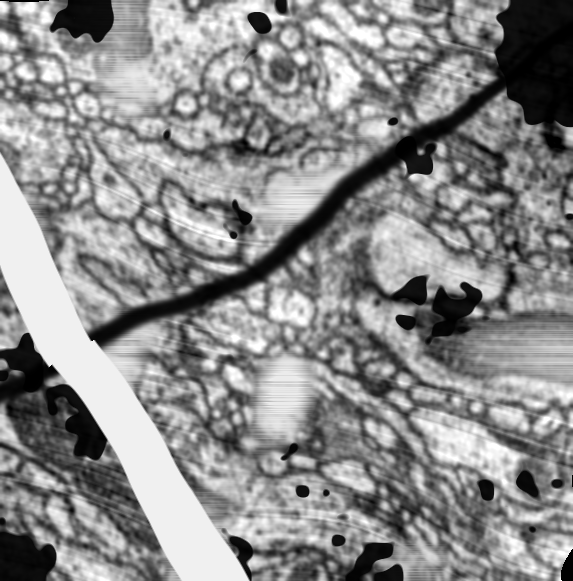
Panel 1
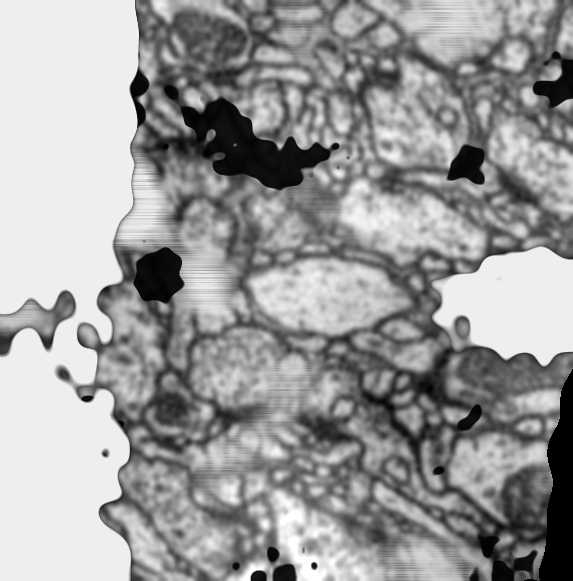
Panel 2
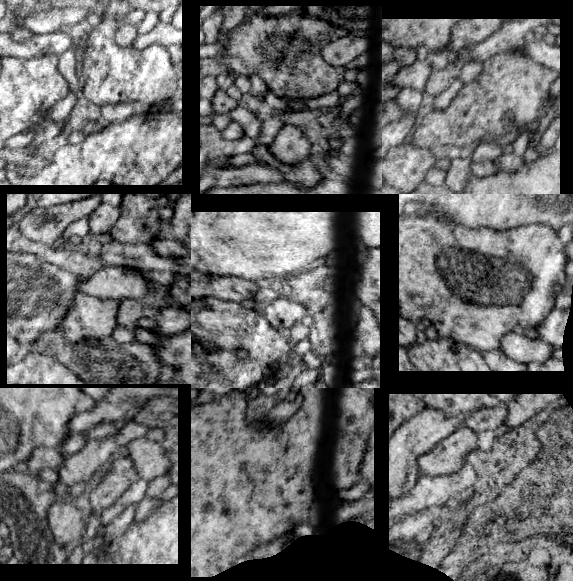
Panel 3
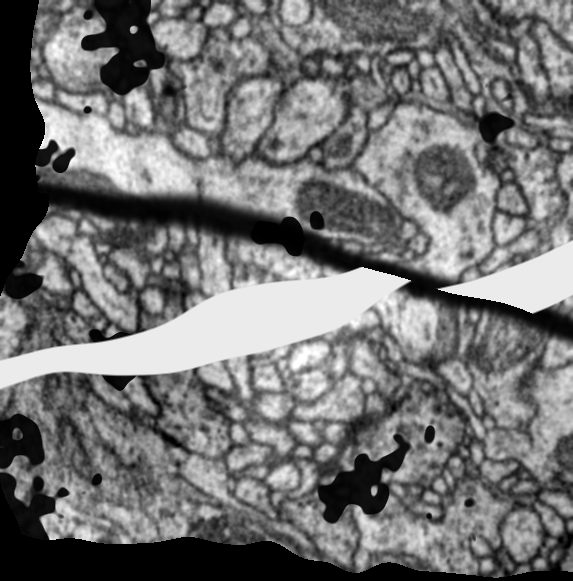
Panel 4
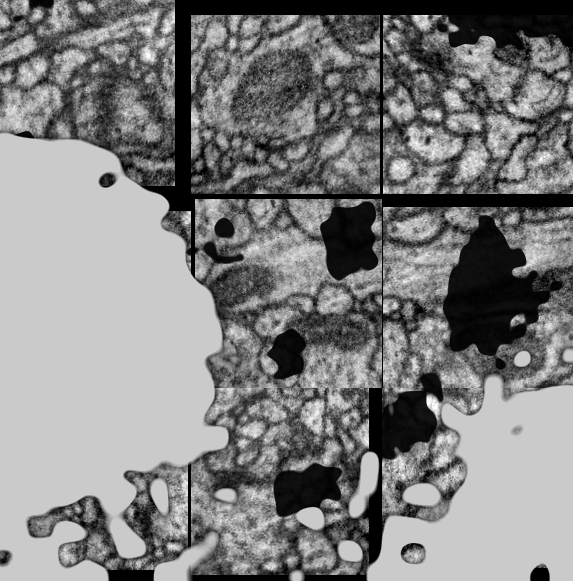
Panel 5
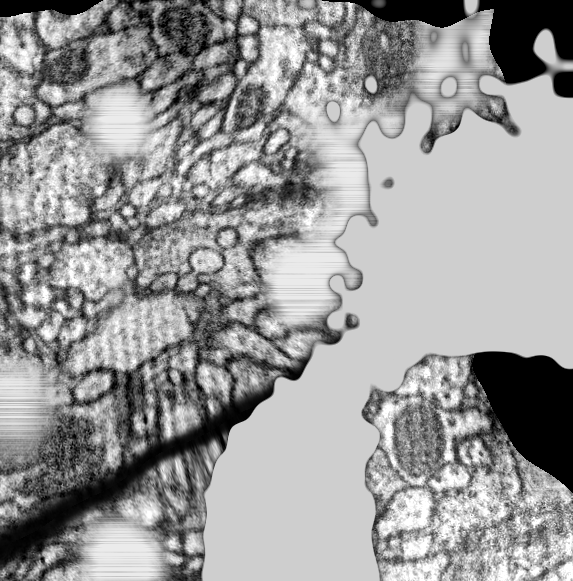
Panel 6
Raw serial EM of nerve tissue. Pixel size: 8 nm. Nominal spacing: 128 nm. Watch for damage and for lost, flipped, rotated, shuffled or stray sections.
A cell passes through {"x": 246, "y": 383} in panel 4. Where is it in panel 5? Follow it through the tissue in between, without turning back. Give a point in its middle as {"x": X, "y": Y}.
{"x": 390, "y": 335}

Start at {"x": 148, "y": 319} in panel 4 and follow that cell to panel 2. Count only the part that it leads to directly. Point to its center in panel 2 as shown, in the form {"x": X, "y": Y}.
{"x": 161, "y": 489}

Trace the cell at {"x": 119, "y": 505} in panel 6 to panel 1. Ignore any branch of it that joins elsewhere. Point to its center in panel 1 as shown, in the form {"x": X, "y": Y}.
{"x": 379, "y": 431}

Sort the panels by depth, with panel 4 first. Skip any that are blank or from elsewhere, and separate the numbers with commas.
4, 5, 3, 2, 6, 1

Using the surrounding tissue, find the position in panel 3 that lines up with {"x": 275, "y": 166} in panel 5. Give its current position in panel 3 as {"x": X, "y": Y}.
{"x": 296, "y": 118}

